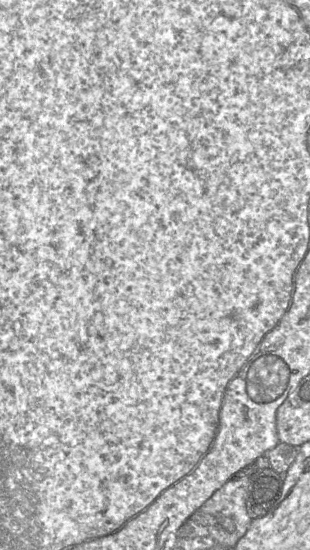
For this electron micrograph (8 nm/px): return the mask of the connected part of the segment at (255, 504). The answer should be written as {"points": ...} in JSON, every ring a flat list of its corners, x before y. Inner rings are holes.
{"points":[[273,469,257,470,250,476,247,511,252,519,261,518,272,511,278,502,284,484,284,474]]}

